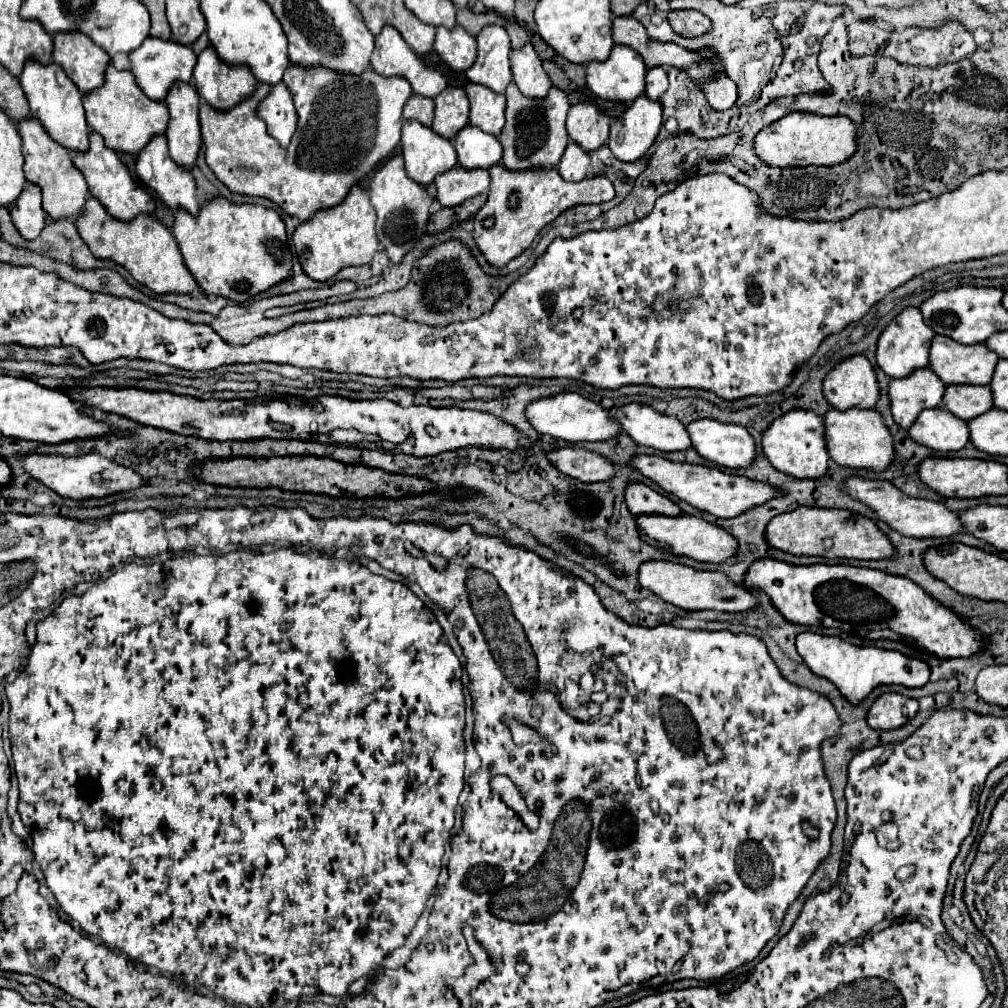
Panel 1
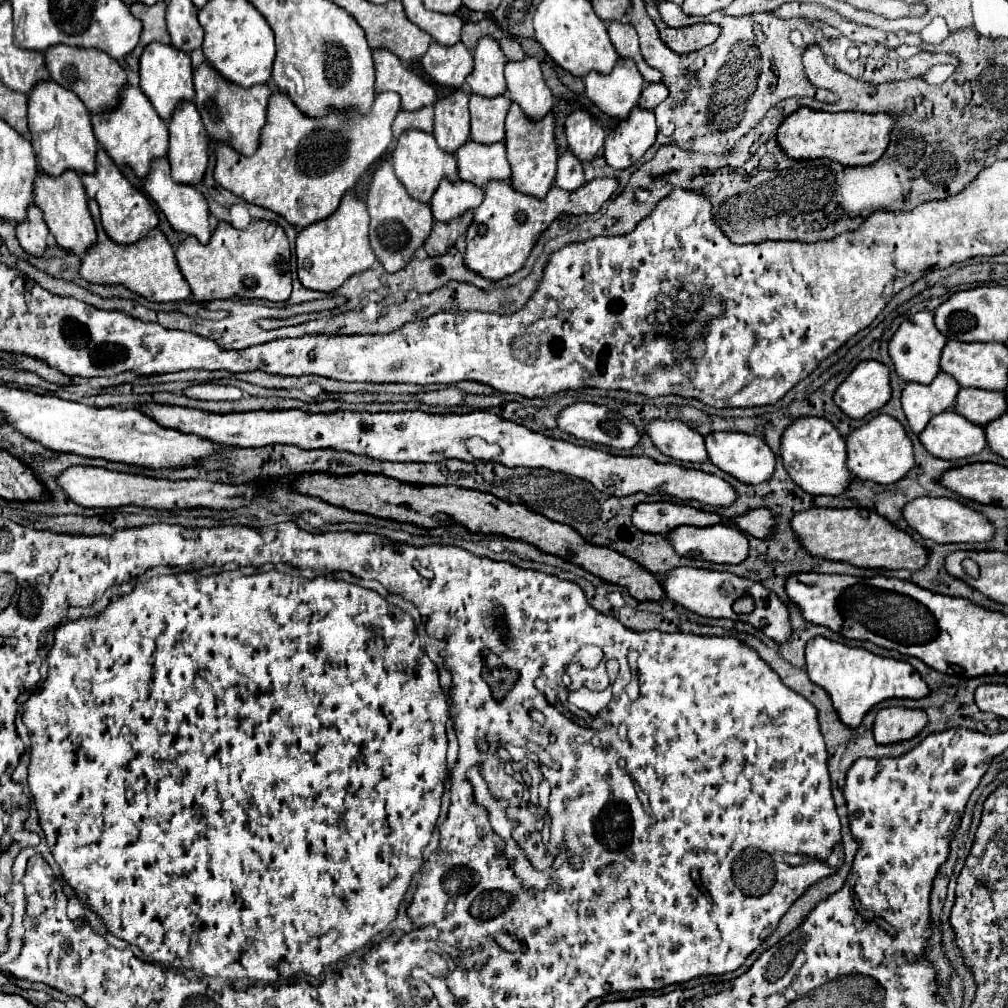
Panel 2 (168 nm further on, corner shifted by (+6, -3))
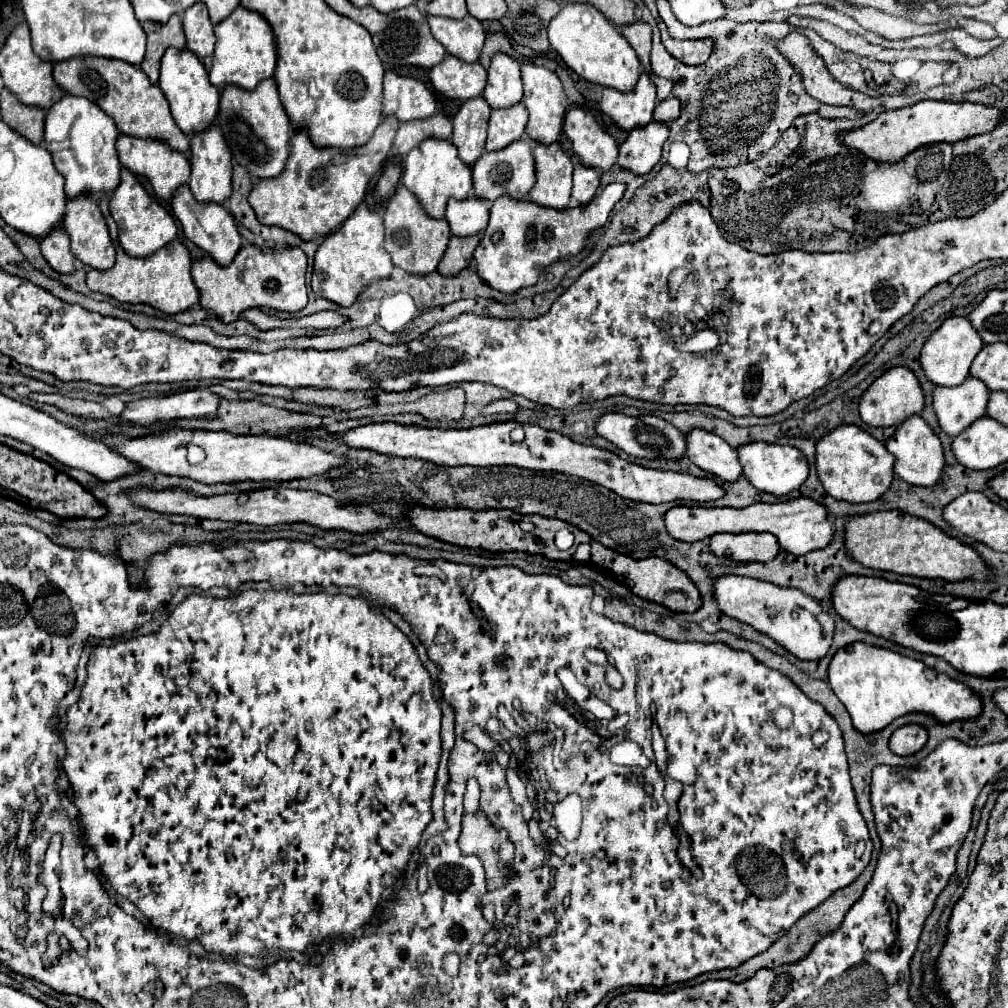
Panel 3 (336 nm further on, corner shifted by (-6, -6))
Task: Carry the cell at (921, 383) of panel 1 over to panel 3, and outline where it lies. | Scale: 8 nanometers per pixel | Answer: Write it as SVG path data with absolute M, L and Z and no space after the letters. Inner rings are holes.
M968 377L958 387L936 387L932 393L932 407L942 431L950 437L958 435L962 427L986 415L988 389L976 379Z

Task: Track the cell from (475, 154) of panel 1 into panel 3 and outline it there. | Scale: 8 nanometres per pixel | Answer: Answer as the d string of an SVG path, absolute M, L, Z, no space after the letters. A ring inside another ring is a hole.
M514 141L504 149L484 153L474 165L472 165L472 177L474 177L474 197L482 197L488 201L494 201L500 195L510 195L512 199L524 199L528 191L532 189L534 177L534 165L532 165L532 147L528 141Z

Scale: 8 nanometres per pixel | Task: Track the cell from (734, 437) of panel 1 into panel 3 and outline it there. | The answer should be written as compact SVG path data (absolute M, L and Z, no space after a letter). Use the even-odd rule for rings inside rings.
M746 443L738 447L738 459L744 467L744 477L758 489L772 495L786 495L798 489L808 477L808 461L806 457L788 445L774 445L774 443Z

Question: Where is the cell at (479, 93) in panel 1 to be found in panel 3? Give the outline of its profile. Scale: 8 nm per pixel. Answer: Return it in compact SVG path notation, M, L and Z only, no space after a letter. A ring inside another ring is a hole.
M522 103L506 109L492 109L486 151L504 149L512 141L522 139L526 131L526 123L528 123L528 113Z

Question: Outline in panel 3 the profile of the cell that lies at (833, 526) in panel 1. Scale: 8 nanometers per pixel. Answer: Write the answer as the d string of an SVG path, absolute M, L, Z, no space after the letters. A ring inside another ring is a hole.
M876 511L848 517L844 523L844 543L848 555L870 569L944 581L986 577L986 569L972 547L944 535L932 523L918 517L910 517L902 511Z

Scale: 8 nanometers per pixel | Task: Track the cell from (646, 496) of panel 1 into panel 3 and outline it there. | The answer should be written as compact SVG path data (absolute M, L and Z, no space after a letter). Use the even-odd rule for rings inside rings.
M800 497L800 499L790 499L782 503L756 503L746 509L730 509L730 507L672 507L664 515L664 525L668 535L672 535L678 541L694 543L700 539L706 539L714 533L772 533L778 539L778 545L782 551L792 553L792 555L804 555L814 549L822 549L832 541L832 523L828 521L828 513L820 503Z

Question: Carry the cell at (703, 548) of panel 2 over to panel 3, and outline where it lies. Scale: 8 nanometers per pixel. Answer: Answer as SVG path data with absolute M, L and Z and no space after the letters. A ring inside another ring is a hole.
M716 533L710 537L710 551L738 563L768 563L780 553L780 545L772 533Z

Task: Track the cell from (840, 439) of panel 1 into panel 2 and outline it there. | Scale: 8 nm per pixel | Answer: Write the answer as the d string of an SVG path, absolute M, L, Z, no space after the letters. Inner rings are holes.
M886 414L872 418L862 428L854 430L848 438L848 468L860 480L872 480L878 484L892 484L902 480L914 468L914 450L912 440L906 434L904 426Z

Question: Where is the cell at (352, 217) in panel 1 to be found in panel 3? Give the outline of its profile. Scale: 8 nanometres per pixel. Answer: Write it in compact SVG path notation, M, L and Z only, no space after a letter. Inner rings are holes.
M360 203L354 213L332 231L314 255L314 273L312 273L312 291L324 299L330 299L342 307L348 307L356 301L358 293L372 281L390 277L394 265L390 255L384 249L384 227L382 217Z

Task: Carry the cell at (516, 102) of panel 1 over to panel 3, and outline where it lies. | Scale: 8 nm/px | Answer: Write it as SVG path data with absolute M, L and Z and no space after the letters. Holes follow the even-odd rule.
M534 141L532 155L536 165L536 183L528 193L528 199L554 209L570 207L574 167L570 157L560 149L560 143L544 145L540 141Z

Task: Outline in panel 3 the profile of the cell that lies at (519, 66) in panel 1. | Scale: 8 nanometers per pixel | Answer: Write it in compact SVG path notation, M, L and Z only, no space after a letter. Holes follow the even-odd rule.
M524 63L522 65L522 83L524 83L524 105L530 115L530 121L526 125L528 137L532 137L534 141L540 141L540 143L554 143L562 131L562 119L568 109L568 101L566 101L558 75L546 67Z

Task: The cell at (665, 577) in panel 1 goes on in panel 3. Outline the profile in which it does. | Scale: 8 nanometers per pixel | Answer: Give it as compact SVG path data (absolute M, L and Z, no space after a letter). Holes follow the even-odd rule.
M722 575L712 583L712 597L722 615L752 625L756 631L772 637L798 659L822 659L830 649L834 619L822 611L816 599L804 595L800 589L780 587L752 577Z

